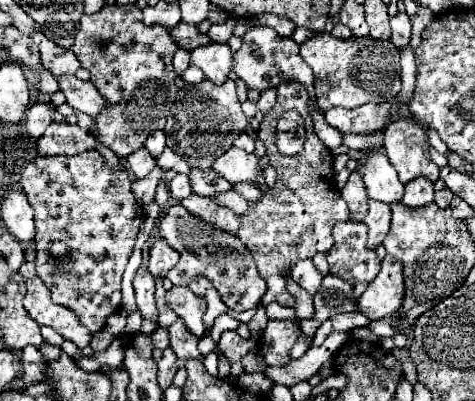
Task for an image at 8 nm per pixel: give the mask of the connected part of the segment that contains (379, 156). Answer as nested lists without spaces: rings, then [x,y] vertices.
[[[372,148],[372,154],[360,160],[358,172],[366,184],[368,198],[386,204],[400,202],[404,196],[404,184],[398,180],[394,166],[388,162],[384,148]]]

